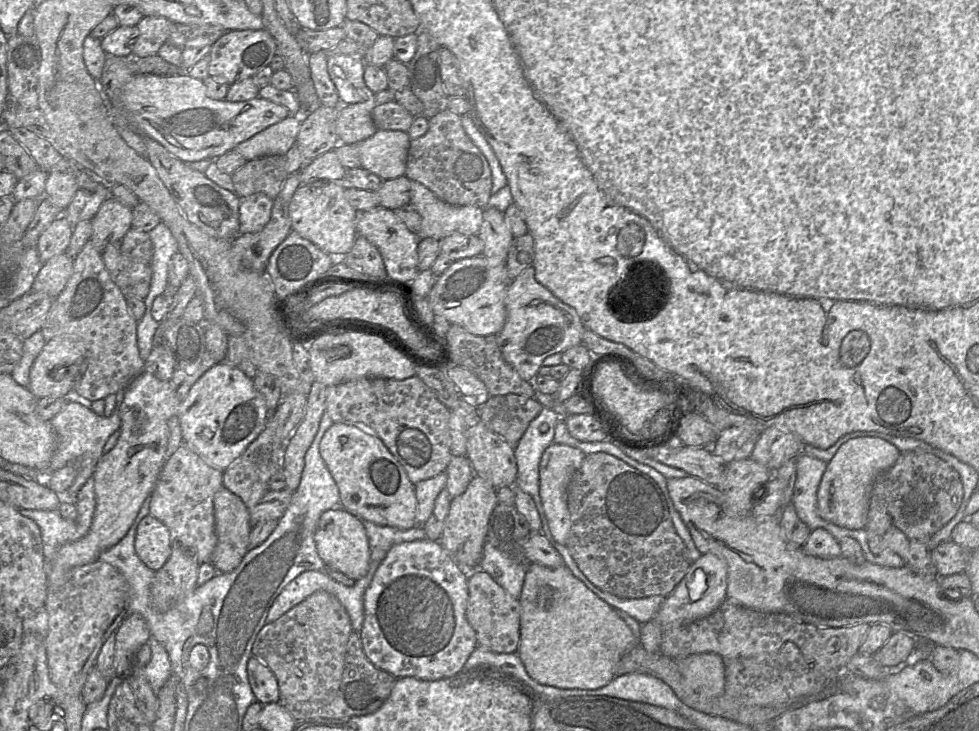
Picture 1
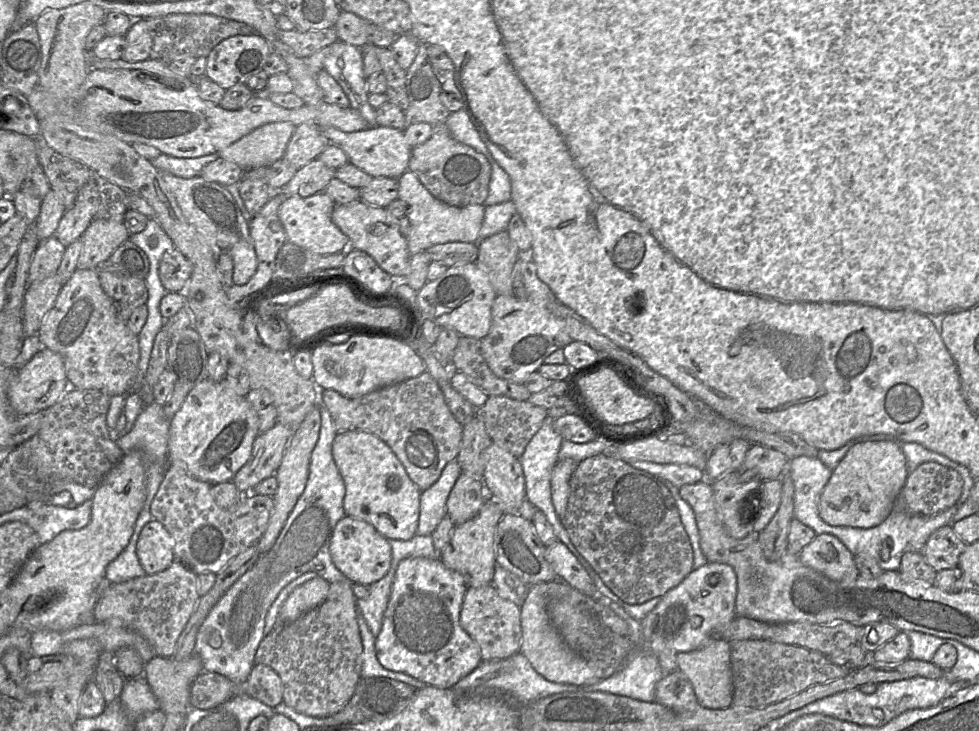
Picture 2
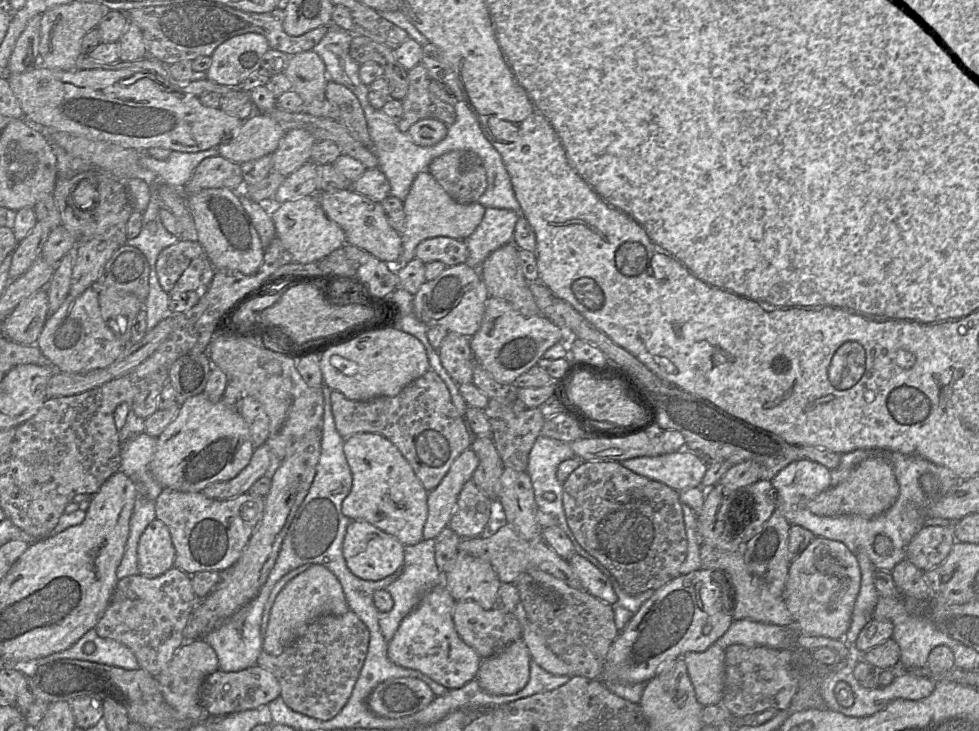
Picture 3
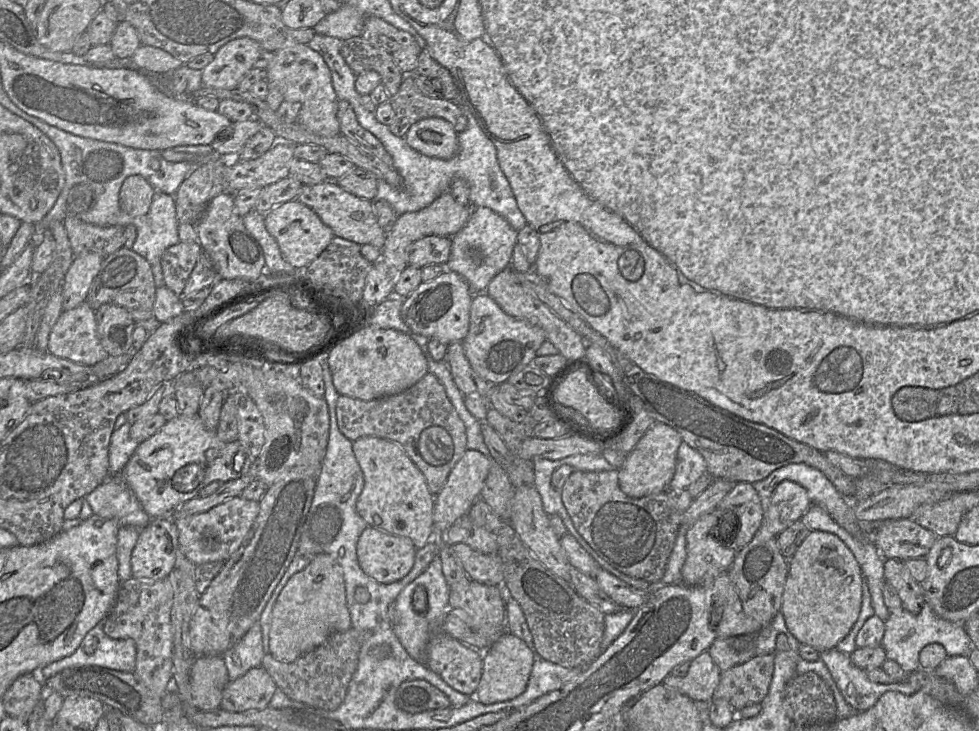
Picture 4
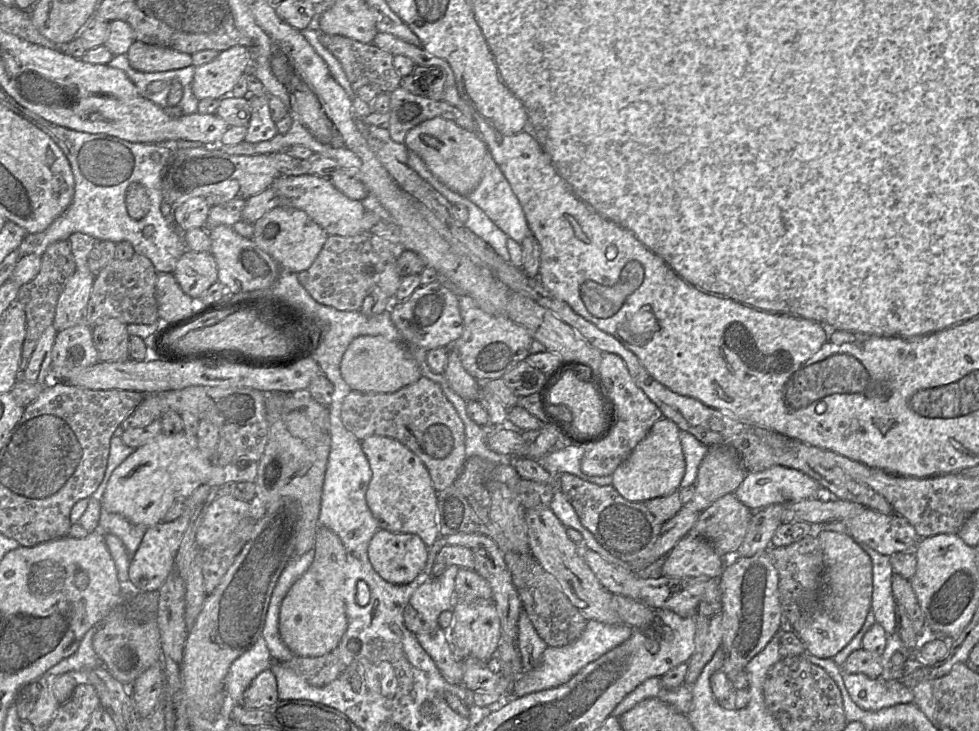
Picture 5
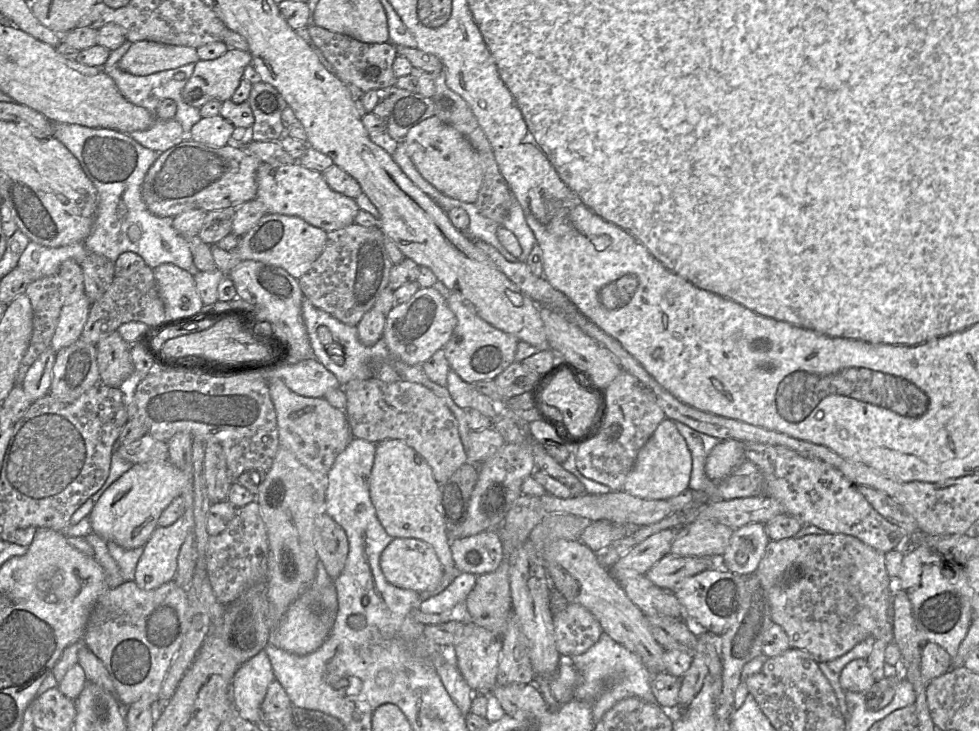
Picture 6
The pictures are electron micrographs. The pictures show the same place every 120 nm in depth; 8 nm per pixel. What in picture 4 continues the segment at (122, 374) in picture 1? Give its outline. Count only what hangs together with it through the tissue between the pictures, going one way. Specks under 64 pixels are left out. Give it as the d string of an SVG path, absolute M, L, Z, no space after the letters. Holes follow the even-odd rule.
M87 302L62 312L50 332L47 351L56 357L88 367L109 356L97 332L95 311Z

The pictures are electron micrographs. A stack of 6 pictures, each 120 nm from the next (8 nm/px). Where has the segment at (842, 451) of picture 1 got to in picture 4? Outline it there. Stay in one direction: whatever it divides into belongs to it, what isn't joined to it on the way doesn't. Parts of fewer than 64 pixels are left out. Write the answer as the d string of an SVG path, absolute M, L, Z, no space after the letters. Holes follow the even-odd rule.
M782 481L772 493L759 531L766 530L778 535L795 521L800 520L811 505L805 488L796 482Z

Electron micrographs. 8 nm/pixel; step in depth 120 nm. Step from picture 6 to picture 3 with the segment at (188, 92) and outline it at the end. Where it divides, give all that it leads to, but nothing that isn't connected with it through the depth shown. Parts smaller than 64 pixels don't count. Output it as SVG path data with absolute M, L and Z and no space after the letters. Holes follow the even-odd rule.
M258 33L231 37L210 56L206 79L230 87L239 87L253 72L261 68L263 55L270 49L266 38Z

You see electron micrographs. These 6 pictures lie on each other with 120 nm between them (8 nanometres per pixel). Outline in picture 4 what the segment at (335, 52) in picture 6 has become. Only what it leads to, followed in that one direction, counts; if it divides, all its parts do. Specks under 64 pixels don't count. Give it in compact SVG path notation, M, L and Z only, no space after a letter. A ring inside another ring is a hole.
M356 36L342 40L341 55L355 75L376 71L389 96L392 98L396 95L404 73L397 67L390 53Z

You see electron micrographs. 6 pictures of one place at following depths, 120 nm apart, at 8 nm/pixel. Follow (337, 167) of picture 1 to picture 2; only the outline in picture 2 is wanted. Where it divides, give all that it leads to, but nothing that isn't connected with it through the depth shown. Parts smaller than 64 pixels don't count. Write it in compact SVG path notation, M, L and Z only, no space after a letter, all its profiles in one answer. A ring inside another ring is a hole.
M319 158L299 168L292 179L284 186L284 194L308 197L324 192L329 182L335 177L335 170Z

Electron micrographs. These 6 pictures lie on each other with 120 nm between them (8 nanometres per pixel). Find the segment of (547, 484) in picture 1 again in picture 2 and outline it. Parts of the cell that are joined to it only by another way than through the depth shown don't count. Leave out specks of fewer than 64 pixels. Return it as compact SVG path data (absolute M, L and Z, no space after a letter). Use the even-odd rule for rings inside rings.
M572 458L558 460L551 474L551 500L558 517L563 520L570 494L570 479L578 463Z

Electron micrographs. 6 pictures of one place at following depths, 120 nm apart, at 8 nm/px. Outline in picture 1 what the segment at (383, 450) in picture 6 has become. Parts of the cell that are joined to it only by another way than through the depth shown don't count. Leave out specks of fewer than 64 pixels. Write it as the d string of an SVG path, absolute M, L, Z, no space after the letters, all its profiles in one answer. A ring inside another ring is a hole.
M333 423L319 444L320 455L335 480L340 506L363 521L402 530L416 526L414 484L383 442L369 429Z

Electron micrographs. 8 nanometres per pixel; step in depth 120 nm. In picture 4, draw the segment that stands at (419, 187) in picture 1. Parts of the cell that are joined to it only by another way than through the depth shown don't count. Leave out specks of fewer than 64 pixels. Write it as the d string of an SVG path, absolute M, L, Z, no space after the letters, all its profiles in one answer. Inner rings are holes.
M446 191L427 207L399 215L393 228L386 233L385 244L381 252L381 261L385 263L392 282L396 284L402 271L408 266L407 248L411 243L429 235L451 238L467 223L475 207L480 206L462 205L455 200L450 191Z

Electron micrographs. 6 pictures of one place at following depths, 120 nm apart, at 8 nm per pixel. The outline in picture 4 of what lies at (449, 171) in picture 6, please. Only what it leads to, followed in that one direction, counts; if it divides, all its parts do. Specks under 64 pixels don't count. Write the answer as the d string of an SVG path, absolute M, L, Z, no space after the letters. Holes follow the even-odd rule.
M430 117L411 125L404 136L408 145L428 157L450 159L458 150L458 133L443 118Z

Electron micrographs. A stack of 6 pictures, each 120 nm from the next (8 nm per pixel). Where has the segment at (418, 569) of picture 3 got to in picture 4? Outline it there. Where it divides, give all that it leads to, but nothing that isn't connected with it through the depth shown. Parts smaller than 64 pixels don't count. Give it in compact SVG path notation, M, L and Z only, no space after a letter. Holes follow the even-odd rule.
M438 556L430 562L423 573L401 590L395 602L399 621L393 625L393 631L407 653L416 661L425 664L428 641L442 630L442 622L449 608L449 585L442 573L441 560ZM418 587L422 587L426 595L424 601L418 601L423 602L424 608L415 610L412 596Z

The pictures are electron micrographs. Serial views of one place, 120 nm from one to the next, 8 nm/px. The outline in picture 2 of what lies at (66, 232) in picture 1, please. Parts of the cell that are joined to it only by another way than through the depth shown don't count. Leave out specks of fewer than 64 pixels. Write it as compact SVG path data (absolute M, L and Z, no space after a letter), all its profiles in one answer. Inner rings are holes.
M55 236L39 241L30 263L27 287L36 281L56 275L65 249Z

